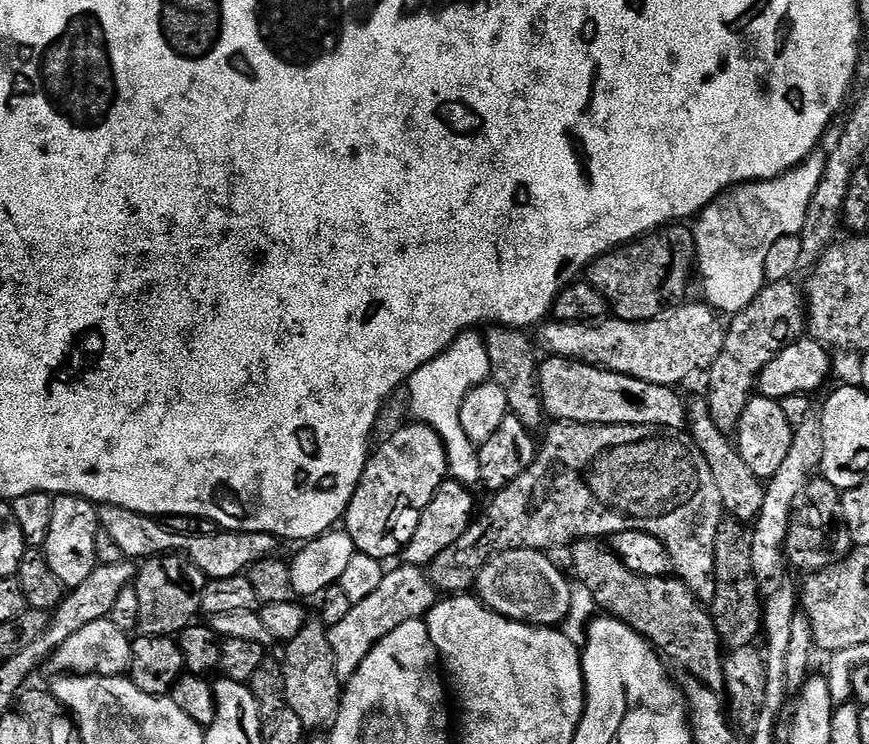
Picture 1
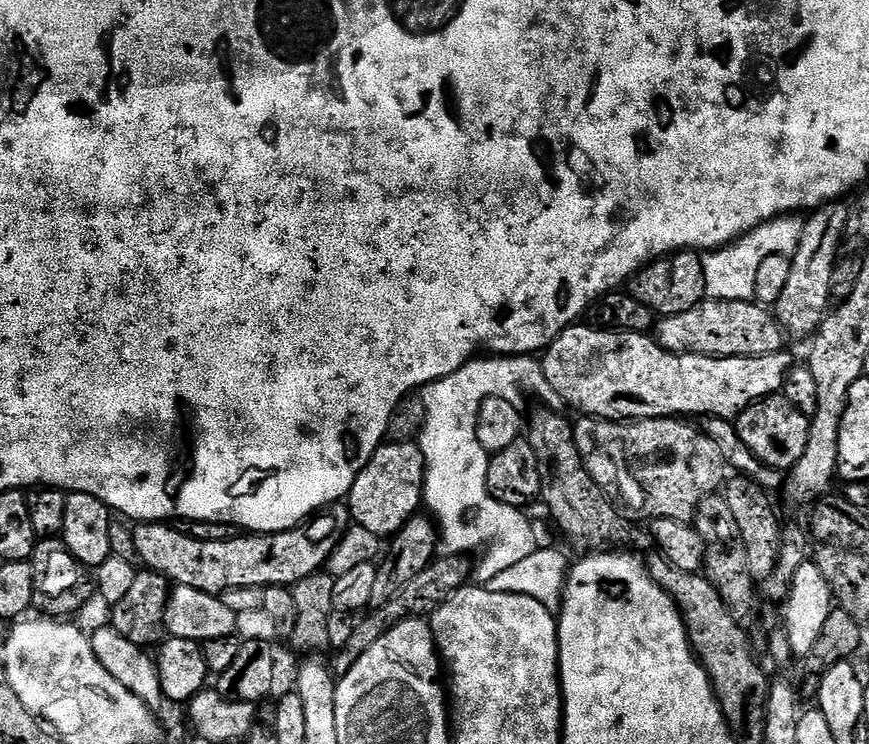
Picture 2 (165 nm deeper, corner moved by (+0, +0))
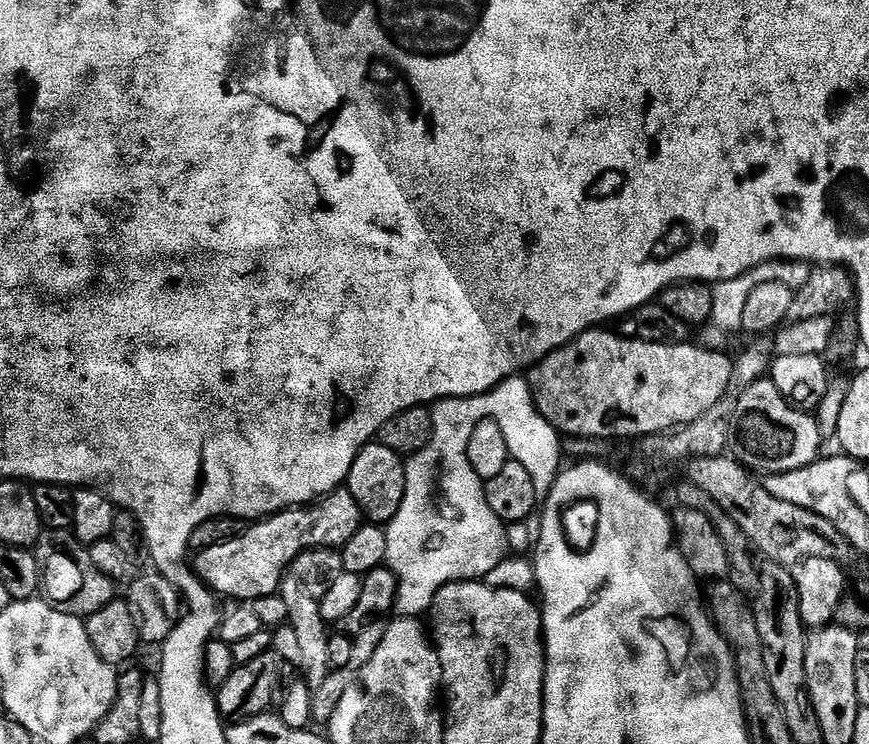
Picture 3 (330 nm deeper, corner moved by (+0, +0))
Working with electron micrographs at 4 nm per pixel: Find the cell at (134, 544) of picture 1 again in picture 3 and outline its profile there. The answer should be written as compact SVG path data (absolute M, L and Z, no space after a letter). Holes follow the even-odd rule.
M341 486L311 504L277 512L275 516L261 519L245 527L248 529L245 530L244 536L242 532L230 540L222 541L218 546L199 549L195 553L196 564L194 556L194 571L216 593L217 597L229 596L230 599L236 600L232 602L251 602L263 596L275 596L281 591L280 579L286 576L298 554L310 548L343 549L344 544L350 542L354 534L358 534L365 520L364 511L360 509L358 502L354 502L354 494L350 494L347 487Z

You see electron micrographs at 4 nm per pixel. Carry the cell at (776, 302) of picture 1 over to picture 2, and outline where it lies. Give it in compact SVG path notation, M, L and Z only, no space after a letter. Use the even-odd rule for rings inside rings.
M844 202L825 204L805 219L802 240L798 244L797 253L791 258L790 279L786 281L786 290L782 290L782 298L778 298L774 305L774 315L789 337L811 337L820 329L820 324L828 315L832 275L836 272L836 254L840 250L844 231L847 233L849 228L850 208L847 208Z

